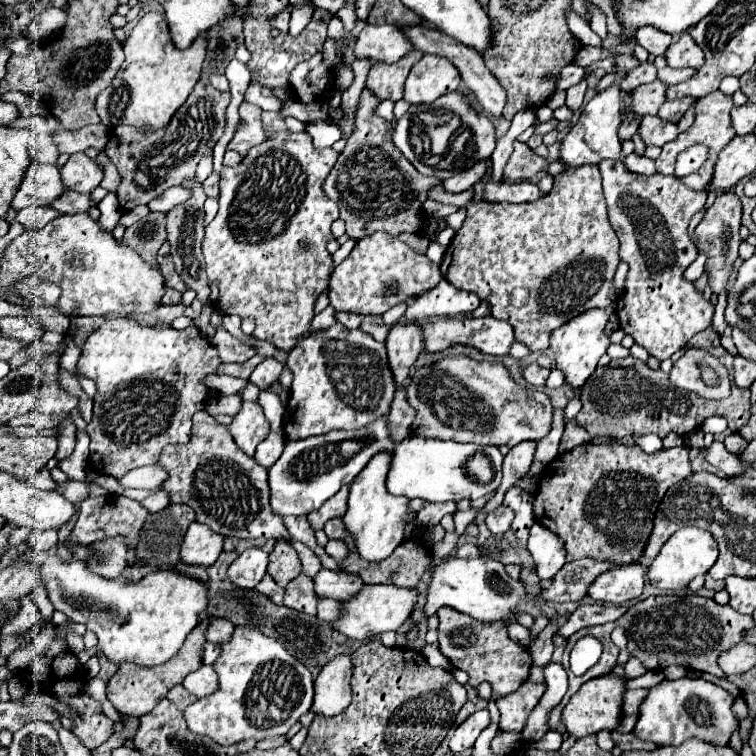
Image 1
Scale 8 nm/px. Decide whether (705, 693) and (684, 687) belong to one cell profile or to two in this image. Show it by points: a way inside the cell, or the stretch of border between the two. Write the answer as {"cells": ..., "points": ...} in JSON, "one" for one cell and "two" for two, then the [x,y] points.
{"cells":"one","points":[[695,689]]}

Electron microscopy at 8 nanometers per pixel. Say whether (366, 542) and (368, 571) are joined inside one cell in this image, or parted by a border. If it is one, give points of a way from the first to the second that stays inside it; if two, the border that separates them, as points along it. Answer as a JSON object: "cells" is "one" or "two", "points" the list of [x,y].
{"cells":"two","points":[[343,517],[347,530],[355,537],[359,555],[369,562],[388,558],[404,539]]}

